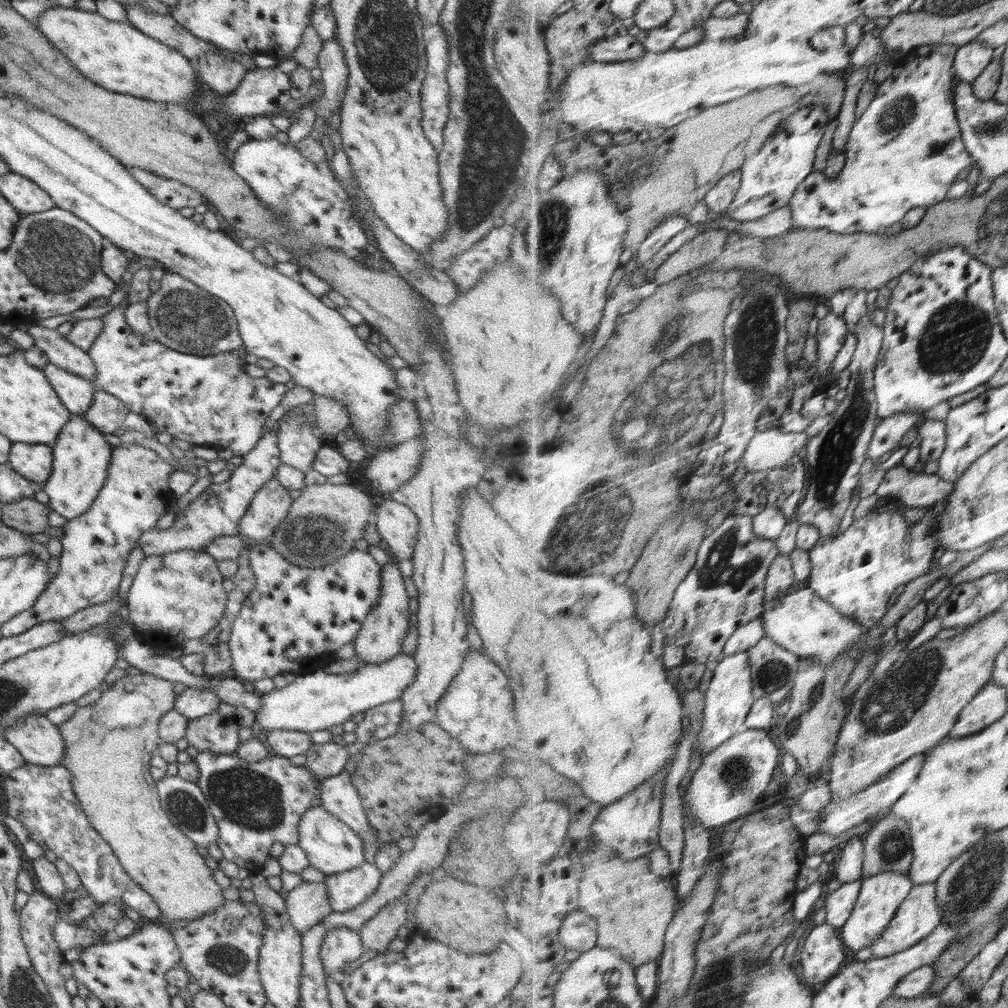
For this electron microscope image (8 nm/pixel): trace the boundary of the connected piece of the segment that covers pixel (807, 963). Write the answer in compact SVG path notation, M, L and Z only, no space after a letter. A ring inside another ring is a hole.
M828 922L809 934L801 953L803 976L808 984L820 988L831 981L846 962L843 932ZM839 970L839 971L838 971Z

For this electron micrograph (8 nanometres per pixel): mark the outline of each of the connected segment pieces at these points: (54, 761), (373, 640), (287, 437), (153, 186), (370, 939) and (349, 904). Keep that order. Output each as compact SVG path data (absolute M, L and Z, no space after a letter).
M30 714L20 718L14 726L10 726L4 732L3 736L14 748L18 749L26 763L51 767L60 764L65 755L65 742L57 726L42 714Z
M396 561L381 566L382 592L374 608L368 612L362 622L362 628L358 630L354 638L354 650L360 658L362 666L380 664L382 661L394 658L396 654L402 654L402 644L409 630L409 602L404 579L396 565Z
M298 417L286 419L277 426L281 462L299 471L306 473L312 470L316 453L322 446L321 441L313 433L313 428Z
M124 167L126 172L138 180L148 192L158 199L162 204L175 208L194 208L204 203L203 196L194 190L176 180L160 177L152 172L138 169L136 167Z
M404 893L400 898L383 906L380 912L365 922L364 928L358 930L365 952L376 950L384 953L388 944L398 934L398 928L408 920L408 896Z
M367 861L353 870L326 875L323 881L333 912L346 912L364 902L378 888L382 875Z

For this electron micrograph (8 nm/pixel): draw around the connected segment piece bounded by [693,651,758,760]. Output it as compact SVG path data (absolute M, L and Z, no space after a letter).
M736 652L734 656L728 656L721 660L706 693L707 707L704 725L702 726L702 733L696 739L693 760L708 756L712 750L716 750L728 740L734 739L734 736L737 736L744 730L750 711L753 710L753 706L758 701L757 697L754 696L750 652Z

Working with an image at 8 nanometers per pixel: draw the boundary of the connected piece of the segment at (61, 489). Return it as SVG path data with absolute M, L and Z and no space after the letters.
M82 414L71 415L52 446L52 472L43 486L43 491L49 496L51 510L67 520L78 518L89 511L106 480L111 448L106 435L98 432Z

